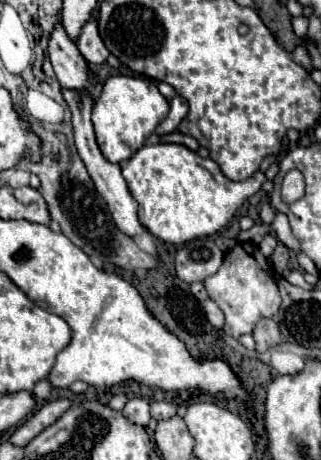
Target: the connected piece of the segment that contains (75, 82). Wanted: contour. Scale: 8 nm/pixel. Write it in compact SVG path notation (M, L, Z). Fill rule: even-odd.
M55 22L49 38L49 58L55 74L65 88L87 88L97 84L97 76L87 68L87 62L79 54L77 46L67 38L63 24ZM87 70L87 72L85 72Z

